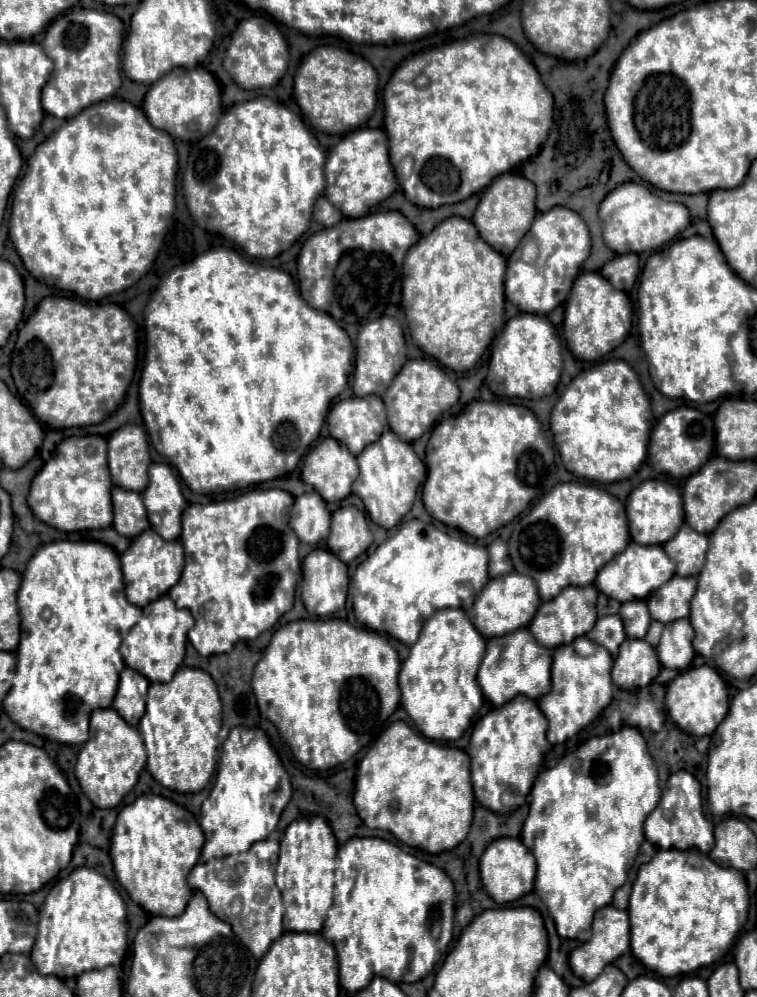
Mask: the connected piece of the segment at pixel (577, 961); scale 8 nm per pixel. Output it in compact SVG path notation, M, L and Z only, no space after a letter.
M612 905L602 907L600 911L596 911L594 915L594 923L592 923L592 939L582 943L578 949L574 949L570 953L570 969L576 977L580 977L582 981L594 981L602 969L612 963L614 959L618 959L620 955L624 955L630 947L630 925L628 925L628 913L620 911Z

